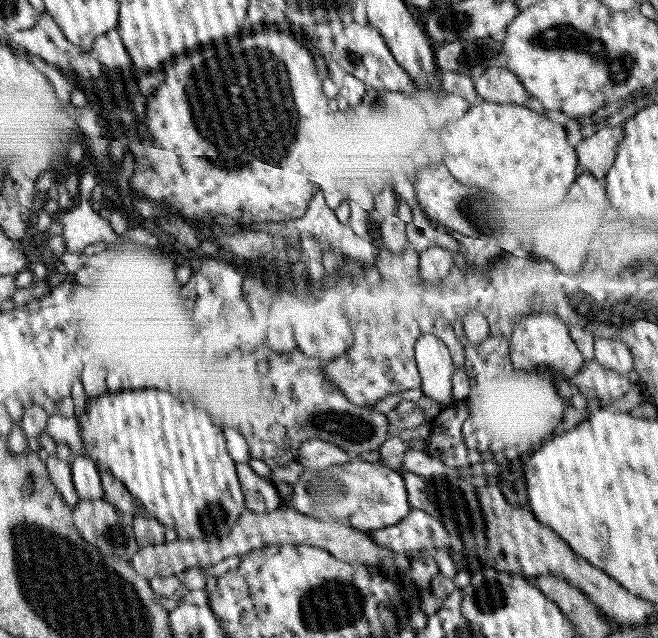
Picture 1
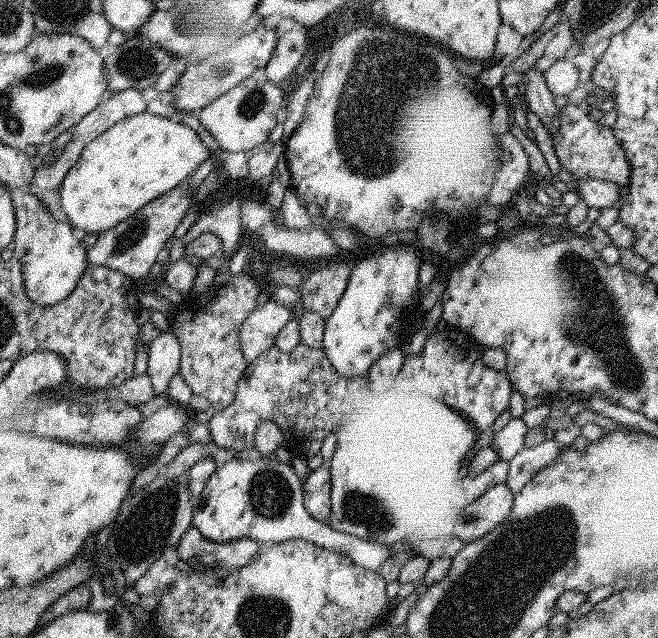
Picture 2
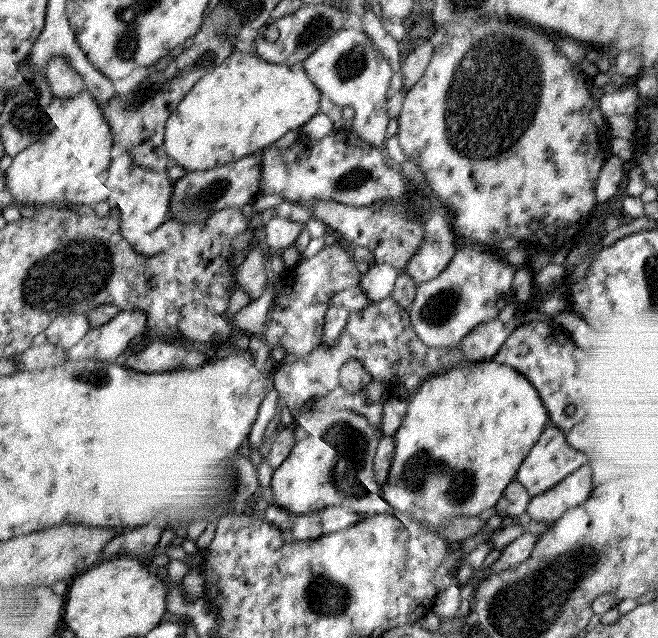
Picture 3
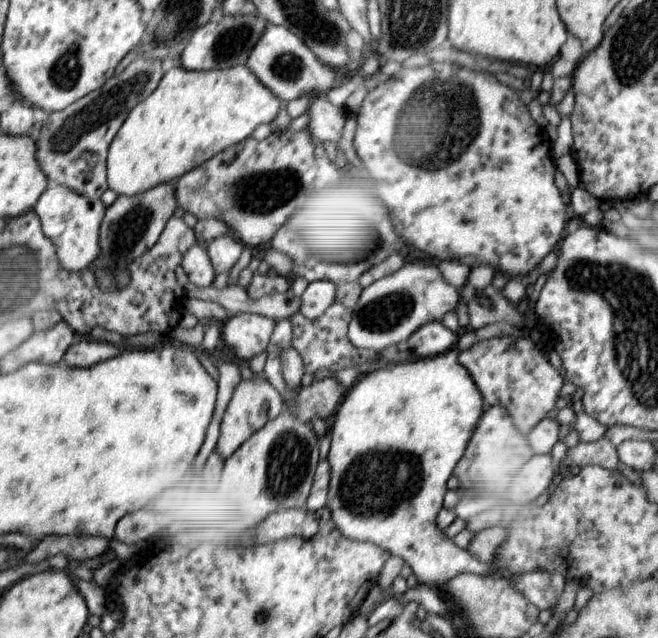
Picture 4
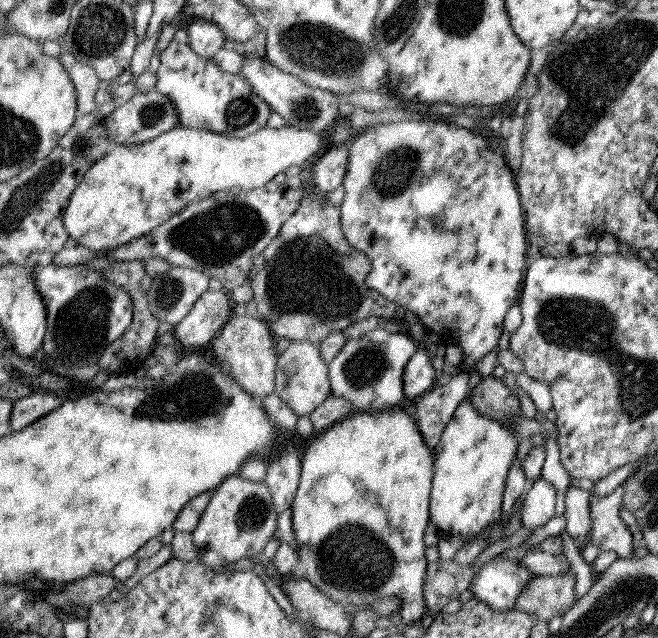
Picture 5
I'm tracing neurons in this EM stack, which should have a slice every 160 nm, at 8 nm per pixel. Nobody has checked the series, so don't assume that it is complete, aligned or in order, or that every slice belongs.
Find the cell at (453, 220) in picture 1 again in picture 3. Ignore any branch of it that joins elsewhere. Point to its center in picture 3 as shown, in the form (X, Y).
(198, 195)

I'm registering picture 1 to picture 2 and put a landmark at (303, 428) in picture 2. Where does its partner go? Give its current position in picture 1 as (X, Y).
(267, 429)

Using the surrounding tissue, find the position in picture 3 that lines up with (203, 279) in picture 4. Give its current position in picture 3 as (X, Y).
(264, 260)

